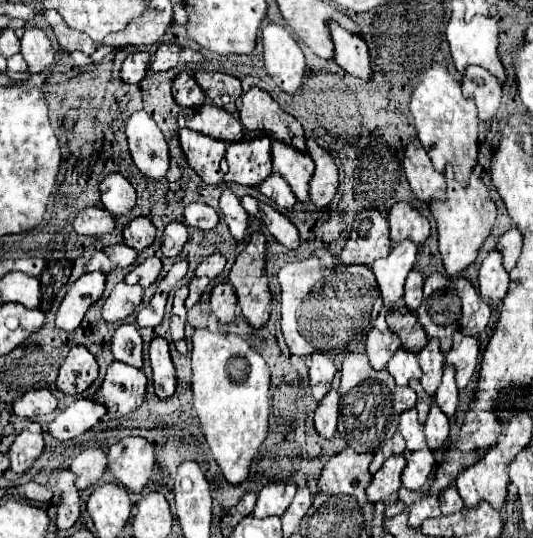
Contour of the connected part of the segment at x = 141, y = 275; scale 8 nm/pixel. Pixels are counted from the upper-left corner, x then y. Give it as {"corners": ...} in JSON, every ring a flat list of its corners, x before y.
{"corners":[[152,256,152,258,146,258,142,264,138,264,130,274,126,274,124,280,126,280,126,284,140,284,142,288,146,288,158,278,160,268,162,268,160,258]]}

